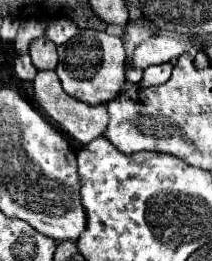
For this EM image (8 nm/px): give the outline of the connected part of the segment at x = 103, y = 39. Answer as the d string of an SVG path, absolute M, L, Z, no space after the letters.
M81 29L73 39L69 39L69 43L59 47L59 65L55 73L71 97L89 105L105 105L107 101L115 99L125 85L125 61L127 53L121 37L109 35L105 31Z

